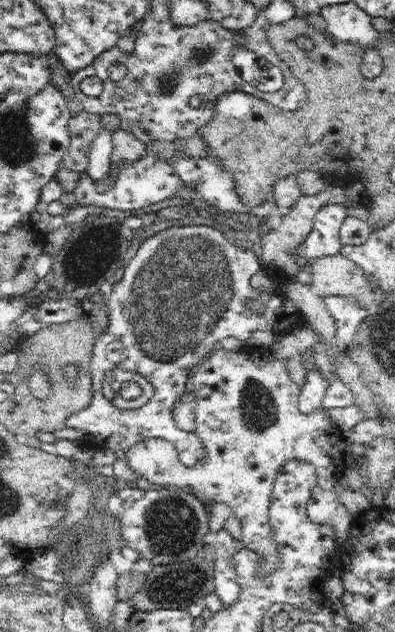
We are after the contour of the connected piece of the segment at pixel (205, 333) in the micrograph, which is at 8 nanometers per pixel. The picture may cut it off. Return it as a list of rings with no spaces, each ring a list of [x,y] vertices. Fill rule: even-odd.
[[[202,223],[184,225],[184,229],[170,227],[170,229],[164,229],[156,235],[152,235],[150,239],[146,239],[142,243],[136,257],[128,263],[128,267],[124,270],[124,277],[114,285],[114,291],[106,305],[106,311],[110,316],[108,329],[95,339],[93,346],[90,366],[93,393],[90,405],[87,405],[82,411],[73,413],[74,415],[66,420],[66,427],[82,432],[85,435],[82,439],[92,443],[96,450],[112,449],[115,453],[113,470],[120,481],[132,486],[143,485],[138,474],[128,466],[126,451],[132,445],[147,438],[161,438],[172,442],[178,452],[180,462],[186,466],[194,466],[206,456],[205,445],[196,434],[182,431],[176,427],[173,421],[172,405],[182,393],[185,393],[190,370],[204,362],[211,351],[219,346],[223,337],[235,337],[243,341],[258,329],[264,329],[264,332],[266,329],[272,329],[274,333],[288,334],[296,327],[298,330],[304,328],[305,320],[302,313],[286,295],[280,293],[262,295],[253,290],[250,281],[258,270],[264,270],[264,267],[260,265],[260,260],[253,250],[242,249],[242,247],[230,243],[218,229],[211,226],[206,227]],[[252,299],[258,299],[265,305],[260,316],[254,316],[246,308]],[[119,365],[130,371],[136,370],[155,389],[154,395],[150,397],[149,401],[142,407],[133,409],[132,412],[120,410],[107,401],[102,394],[104,372]]]

